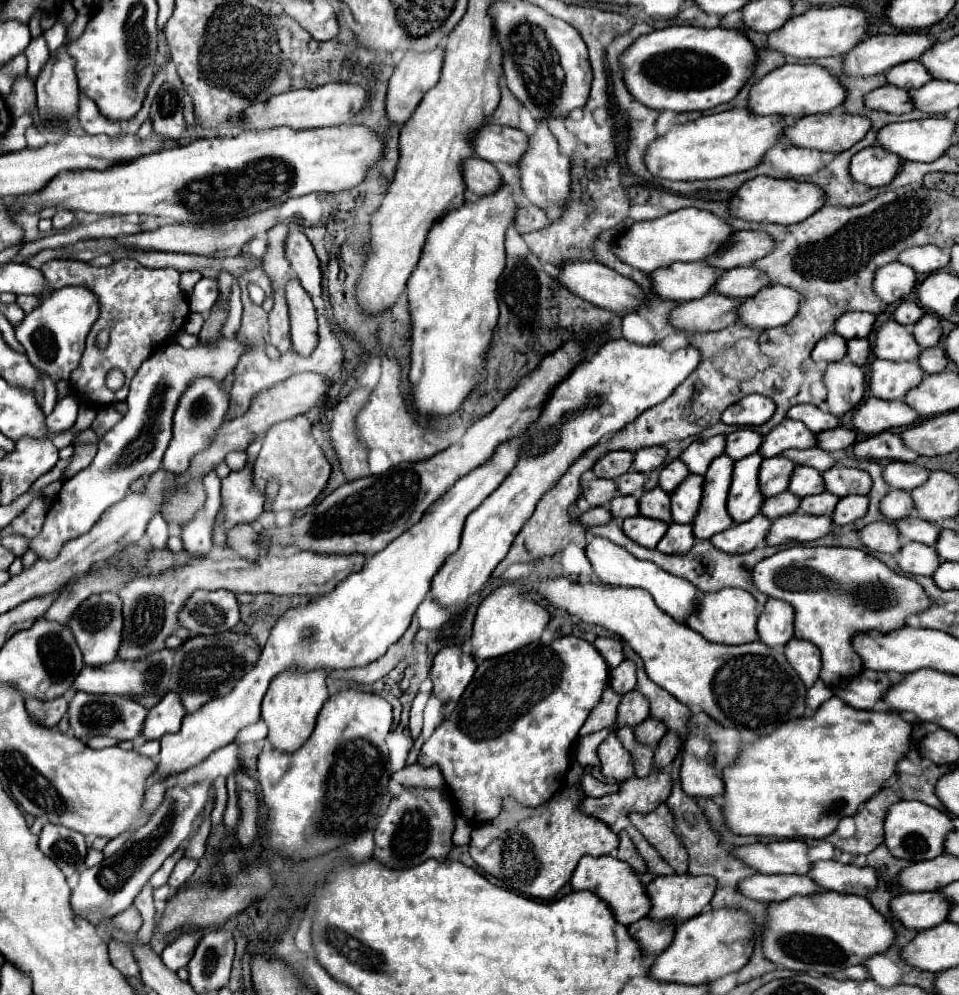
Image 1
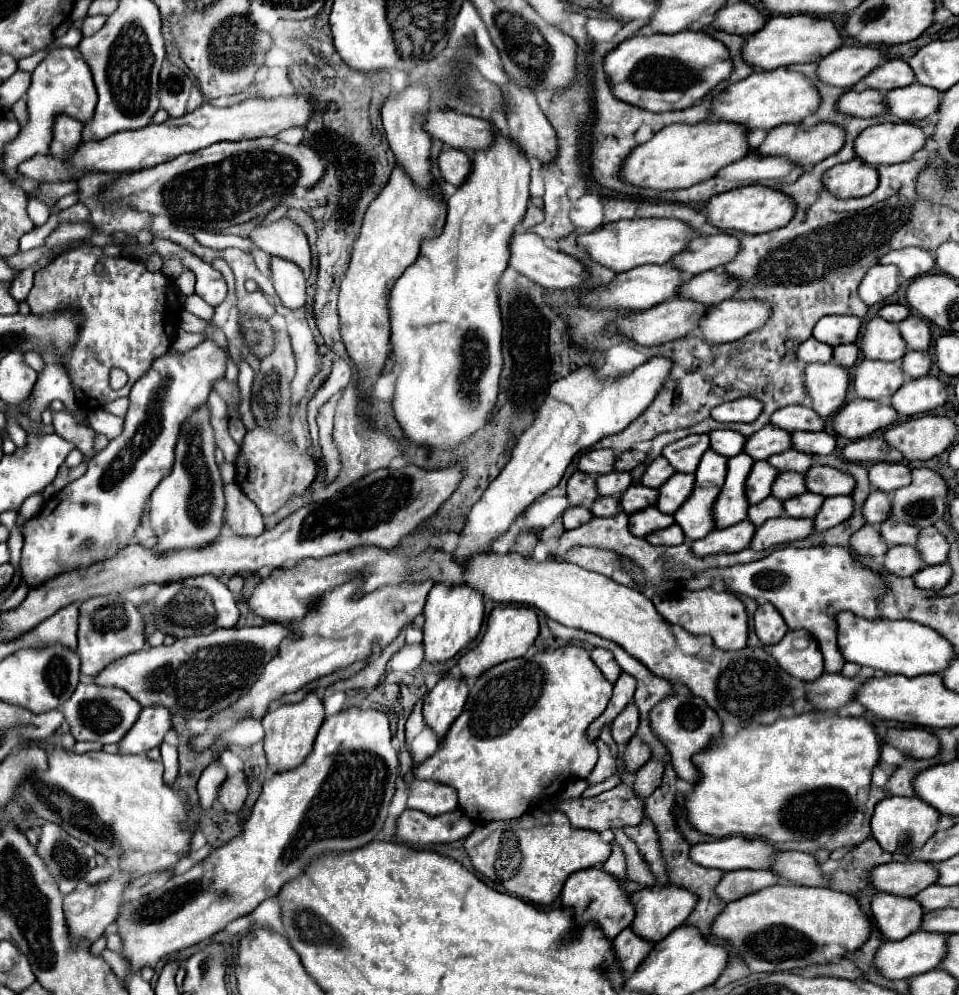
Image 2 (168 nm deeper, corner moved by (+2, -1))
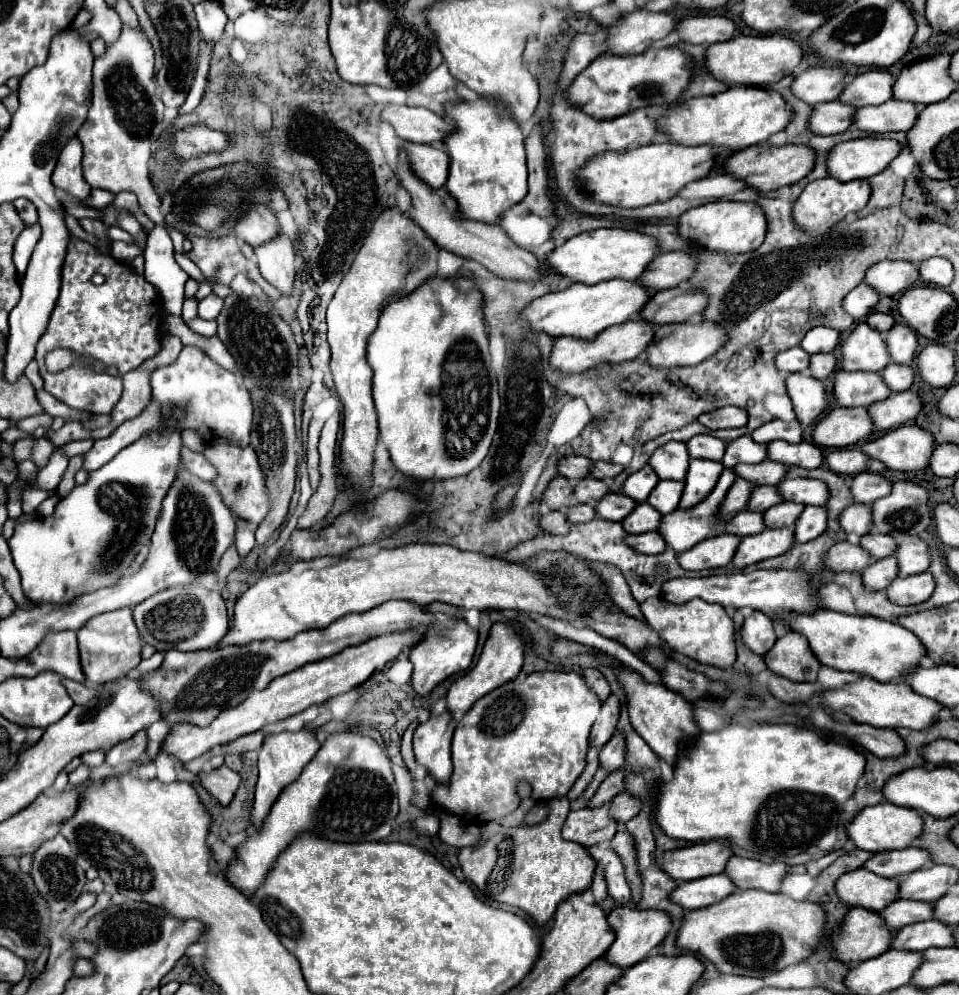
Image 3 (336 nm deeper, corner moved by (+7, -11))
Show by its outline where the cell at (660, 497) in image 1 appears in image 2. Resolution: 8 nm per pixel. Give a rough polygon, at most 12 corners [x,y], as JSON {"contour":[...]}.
{"contour":[[630,484],[620,494],[626,514],[656,504],[656,490]]}

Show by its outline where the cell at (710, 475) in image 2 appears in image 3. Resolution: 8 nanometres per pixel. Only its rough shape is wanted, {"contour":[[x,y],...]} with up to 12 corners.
{"contour":[[691,460],[679,508],[699,504],[719,480],[721,462]]}

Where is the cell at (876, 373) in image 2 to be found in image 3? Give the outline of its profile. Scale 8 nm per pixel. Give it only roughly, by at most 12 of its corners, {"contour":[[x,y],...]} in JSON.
{"contour":[[837,372],[839,406],[871,406],[891,396],[879,372]]}

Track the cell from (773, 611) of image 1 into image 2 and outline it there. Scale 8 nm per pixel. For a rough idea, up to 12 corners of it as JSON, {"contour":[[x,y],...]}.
{"contour":[[768,602],[754,614],[756,636],[764,646],[788,632],[780,612]]}

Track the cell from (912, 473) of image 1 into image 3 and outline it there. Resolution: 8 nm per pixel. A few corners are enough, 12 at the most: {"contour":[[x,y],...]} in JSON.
{"contour":[[861,472],[851,484],[861,504],[883,498],[893,484],[879,474]]}

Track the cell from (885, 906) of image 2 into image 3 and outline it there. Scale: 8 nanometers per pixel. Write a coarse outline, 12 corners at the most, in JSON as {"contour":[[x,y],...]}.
{"contour":[[851,908],[833,936],[841,962],[877,958],[897,930]]}

